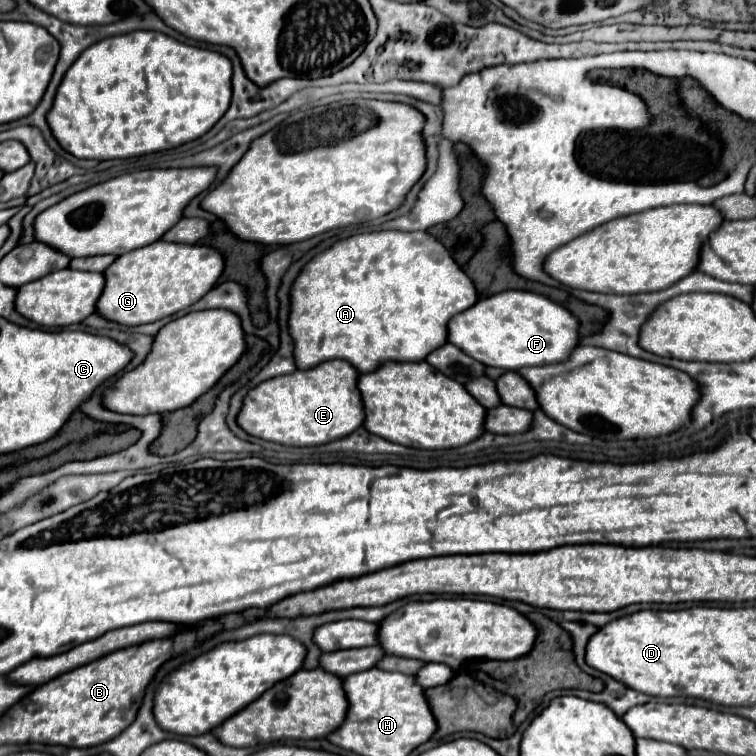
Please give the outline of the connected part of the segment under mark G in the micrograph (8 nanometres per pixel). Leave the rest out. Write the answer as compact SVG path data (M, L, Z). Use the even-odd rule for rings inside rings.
M184 217L162 237L164 241L120 255L104 273L106 287L104 295L100 295L100 303L96 305L98 313L122 325L144 325L194 305L216 285L224 269L224 257L220 251L208 245L186 245L198 243L208 233L210 223L206 219Z

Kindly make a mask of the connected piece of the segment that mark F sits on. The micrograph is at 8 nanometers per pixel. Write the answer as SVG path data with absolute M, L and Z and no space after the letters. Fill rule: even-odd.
M502 291L492 297L480 299L476 307L470 307L468 311L456 315L456 319L452 319L452 323L448 325L448 341L488 367L518 371L522 367L564 363L572 355L572 351L578 347L580 321L568 309L550 301L544 295L530 293L530 291Z

